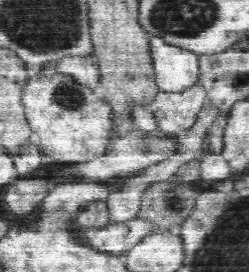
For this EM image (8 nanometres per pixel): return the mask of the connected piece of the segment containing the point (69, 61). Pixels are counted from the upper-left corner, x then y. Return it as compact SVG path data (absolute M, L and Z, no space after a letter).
M65 56L50 65L55 73L67 75L91 90L101 82L100 70L94 57Z

